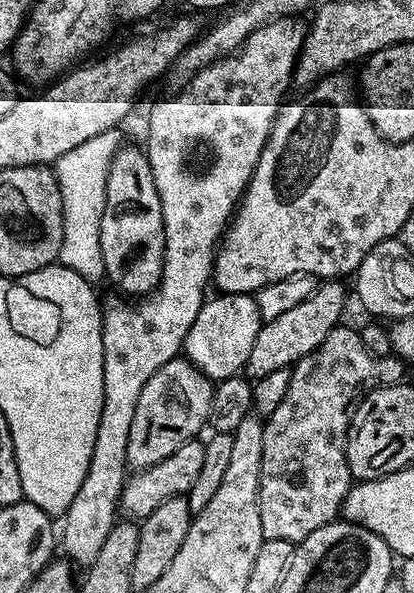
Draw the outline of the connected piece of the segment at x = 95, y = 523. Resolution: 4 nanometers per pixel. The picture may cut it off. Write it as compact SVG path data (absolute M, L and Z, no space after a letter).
M283 17L281 19L272 19L269 23L265 23L263 27L257 27L255 31L245 41L242 46L234 52L233 55L227 55L217 59L215 63L209 63L206 67L201 67L199 71L195 71L189 76L186 88L179 95L170 95L167 99L162 99L150 111L150 124L146 127L146 143L144 142L144 150L148 161L152 165L152 177L156 181L156 193L160 193L160 201L162 202L162 212L164 213L164 241L166 248L164 249L164 273L161 281L158 282L158 288L150 292L149 295L143 295L137 300L138 303L133 307L131 300L126 297L117 297L118 299L110 299L101 304L102 308L102 352L104 353L104 405L100 413L100 425L96 433L96 445L92 445L92 457L88 465L88 473L84 477L80 490L70 497L70 504L66 510L66 514L60 519L60 551L63 551L65 558L71 564L77 565L79 568L85 569L92 565L92 561L96 561L96 556L100 554L100 549L104 546L108 533L112 533L114 524L120 515L120 500L122 498L122 486L126 484L128 478L128 433L132 429L132 417L136 413L136 401L140 401L140 393L144 389L144 385L148 385L148 381L152 377L152 373L156 373L156 369L160 369L160 365L168 365L168 361L179 358L180 352L185 348L186 338L188 337L188 329L192 329L192 321L196 321L196 313L200 313L203 303L208 298L206 286L209 288L212 283L212 272L214 270L214 256L216 248L219 246L220 240L223 238L224 232L228 227L228 220L233 216L244 192L250 176L254 173L254 167L258 163L260 153L264 149L266 139L270 135L270 130L274 128L274 119L278 116L279 110L287 98L286 90L292 87L294 77L294 69L297 65L298 54L301 52L302 43L305 41L305 26L298 24L299 20L294 17Z

